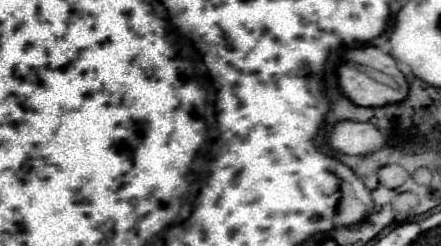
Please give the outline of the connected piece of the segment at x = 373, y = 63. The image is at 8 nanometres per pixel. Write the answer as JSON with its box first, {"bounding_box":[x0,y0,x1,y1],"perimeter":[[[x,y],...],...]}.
{"bounding_box":[336,47,408,107],"perimeter":[[[356,47],[344,53],[342,63],[336,67],[336,75],[338,75],[338,85],[342,89],[342,93],[360,107],[376,107],[376,105],[386,105],[386,103],[396,103],[402,101],[408,93],[408,83],[404,79],[404,75],[398,71],[396,61],[380,51],[378,47]]]}

